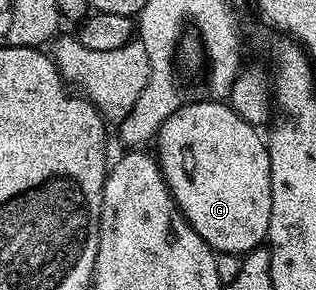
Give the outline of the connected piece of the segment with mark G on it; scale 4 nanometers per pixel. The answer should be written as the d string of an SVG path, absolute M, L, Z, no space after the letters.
M206 101L207 103L189 103L184 102L182 106L173 112L167 120L160 126L157 134L157 158L159 167L163 170L163 176L167 182L167 188L171 191L171 196L175 198L175 203L181 209L181 213L187 218L188 225L200 235L206 243L211 246L211 250L224 255L244 256L254 247L264 246L267 234L269 233L269 213L273 205L271 196L271 182L269 181L269 153L264 136L259 136L260 128L256 124L245 121L239 116L233 108L223 101Z

